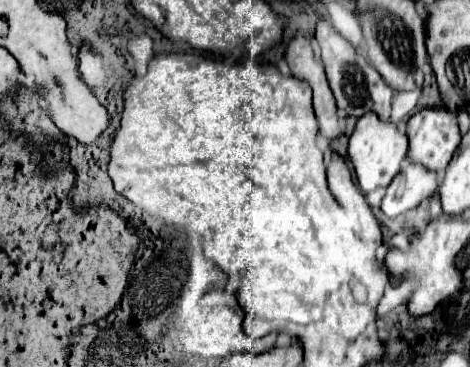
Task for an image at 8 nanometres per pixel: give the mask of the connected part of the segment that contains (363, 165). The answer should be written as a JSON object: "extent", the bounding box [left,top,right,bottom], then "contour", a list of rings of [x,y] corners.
{"extent":[348,111,408,193],"contour":[[[368,111],[362,115],[362,119],[356,119],[356,127],[350,135],[348,145],[348,159],[354,165],[358,185],[364,193],[374,191],[378,185],[390,185],[390,181],[400,173],[400,163],[406,157],[408,151],[408,137],[398,129],[392,121],[382,121],[374,111]]]}

